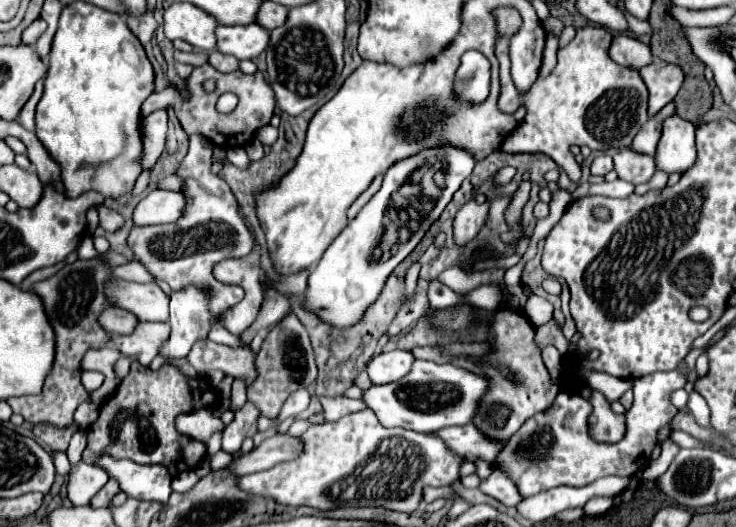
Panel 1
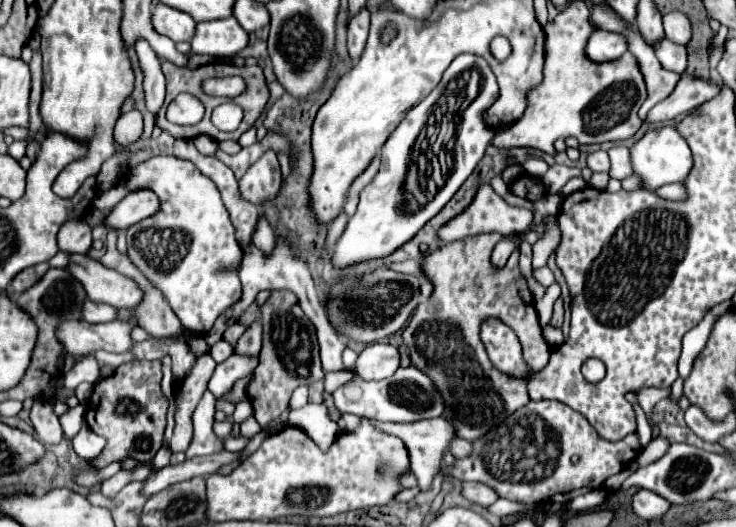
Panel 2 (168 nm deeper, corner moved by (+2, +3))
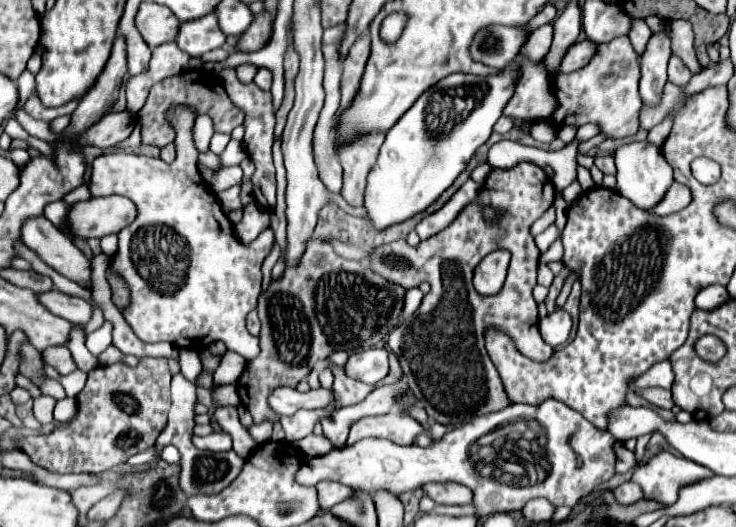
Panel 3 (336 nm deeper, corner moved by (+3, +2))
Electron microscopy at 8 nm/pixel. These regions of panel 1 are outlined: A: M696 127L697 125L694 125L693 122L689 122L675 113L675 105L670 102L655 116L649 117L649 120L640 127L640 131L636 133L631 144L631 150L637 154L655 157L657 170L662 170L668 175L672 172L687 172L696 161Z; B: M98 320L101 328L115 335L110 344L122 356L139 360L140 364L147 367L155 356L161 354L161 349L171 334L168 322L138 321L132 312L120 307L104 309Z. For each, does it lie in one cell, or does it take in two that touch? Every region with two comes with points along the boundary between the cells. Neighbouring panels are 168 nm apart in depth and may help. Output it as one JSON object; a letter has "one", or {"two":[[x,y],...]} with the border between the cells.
{"A":{"two":[[674,113],[672,112],[662,122],[655,156]]},"B":{"two":[[139,321],[130,333],[115,335]]}}

